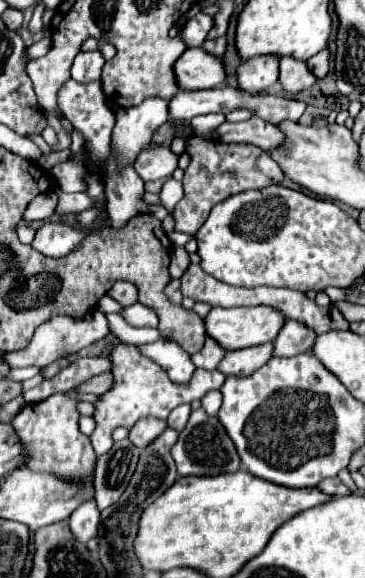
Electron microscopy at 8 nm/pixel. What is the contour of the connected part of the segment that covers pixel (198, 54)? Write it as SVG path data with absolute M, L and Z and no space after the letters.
M188 48L174 64L174 70L182 90L216 88L224 84L228 76L222 58L200 48Z

